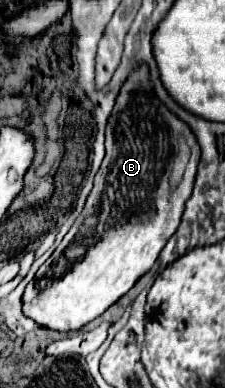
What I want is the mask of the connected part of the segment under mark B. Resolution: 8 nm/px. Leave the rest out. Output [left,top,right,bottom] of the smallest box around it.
[21,68,201,330]

